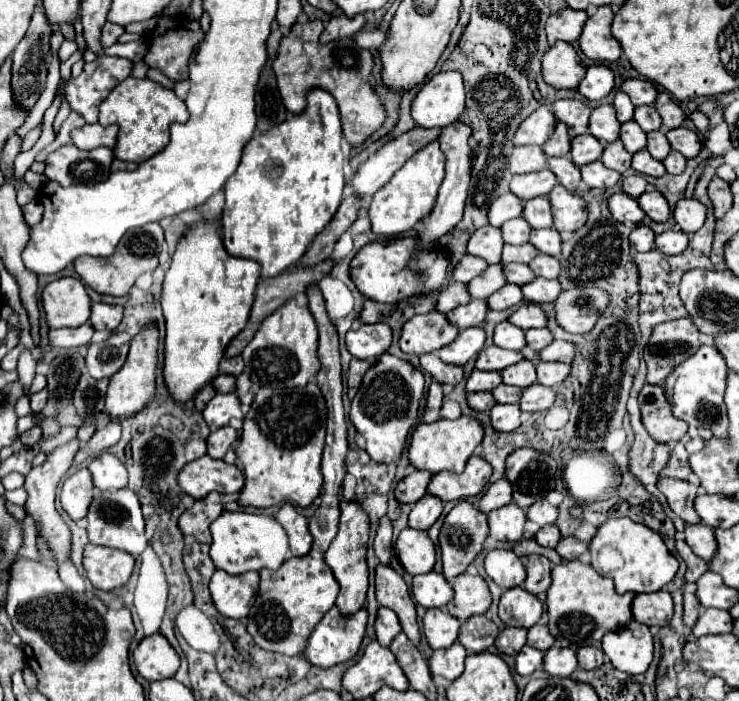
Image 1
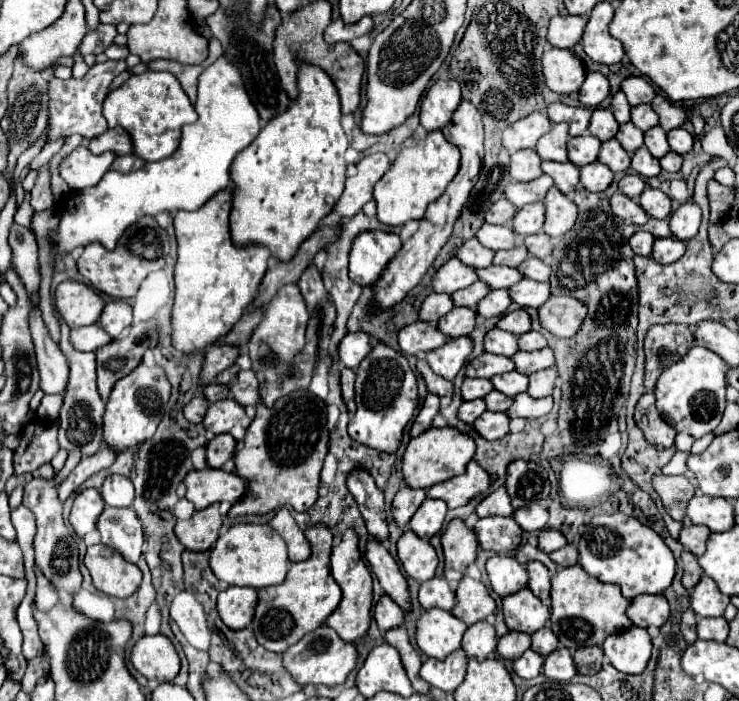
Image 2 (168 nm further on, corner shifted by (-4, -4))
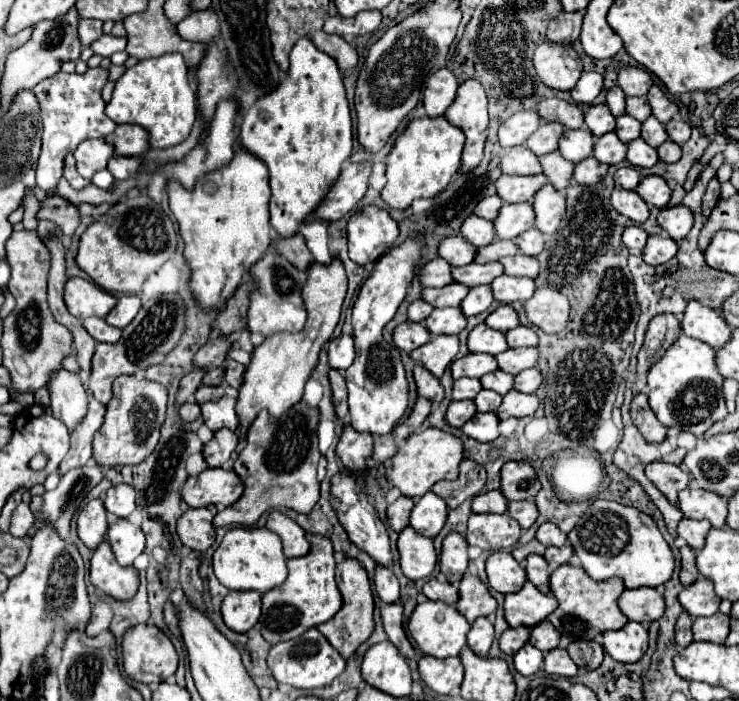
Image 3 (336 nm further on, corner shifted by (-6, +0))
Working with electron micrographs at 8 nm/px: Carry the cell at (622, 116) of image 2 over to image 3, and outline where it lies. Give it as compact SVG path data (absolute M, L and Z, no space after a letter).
M613 86L607 92L607 106L611 108L613 116L623 116L625 114L625 92L619 86Z

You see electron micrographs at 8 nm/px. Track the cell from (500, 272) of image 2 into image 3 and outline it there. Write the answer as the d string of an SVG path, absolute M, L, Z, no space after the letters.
M489 262L489 264L467 264L463 268L453 268L455 282L463 282L465 286L479 286L479 284L489 284L497 276L503 276L505 270L499 262Z

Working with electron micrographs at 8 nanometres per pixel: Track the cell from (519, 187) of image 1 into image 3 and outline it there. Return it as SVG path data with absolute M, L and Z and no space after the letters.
M545 174L537 176L501 176L497 180L497 194L503 198L503 202L533 202L533 196L541 186L547 182Z

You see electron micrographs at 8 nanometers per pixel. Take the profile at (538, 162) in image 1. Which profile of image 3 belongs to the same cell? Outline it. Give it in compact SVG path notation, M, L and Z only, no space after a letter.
M515 146L507 150L507 154L501 160L503 174L539 174L541 164L539 158L527 148L527 146Z

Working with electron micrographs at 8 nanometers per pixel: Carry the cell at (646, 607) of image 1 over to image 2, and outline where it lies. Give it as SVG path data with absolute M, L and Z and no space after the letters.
M643 594L631 600L627 616L635 626L663 626L669 620L669 604L663 594Z

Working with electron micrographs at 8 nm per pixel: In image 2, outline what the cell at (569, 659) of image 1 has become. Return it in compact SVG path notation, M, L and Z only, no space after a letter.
M557 648L555 652L551 652L545 658L543 674L547 678L551 678L551 680L563 680L563 682L571 680L577 674L573 658L571 658L571 652L567 648Z

